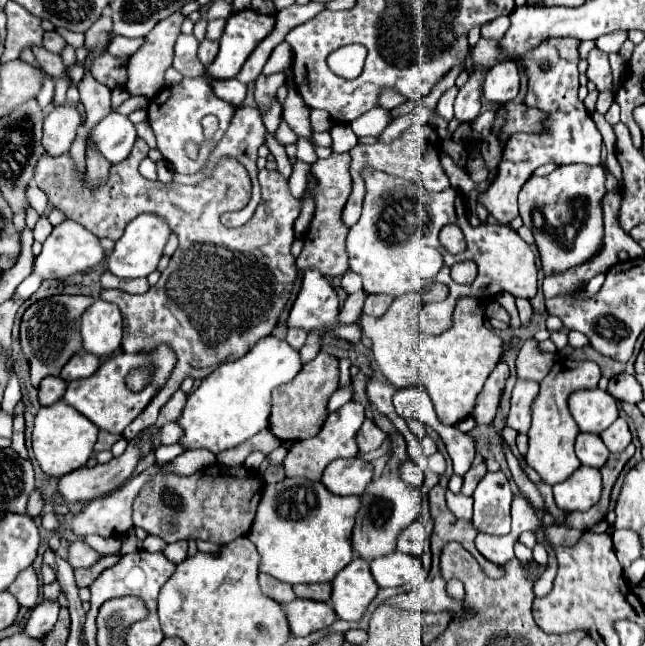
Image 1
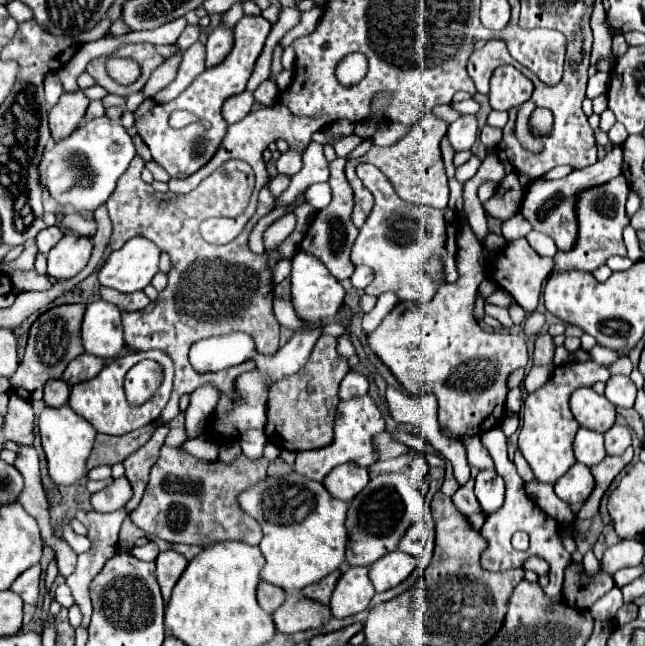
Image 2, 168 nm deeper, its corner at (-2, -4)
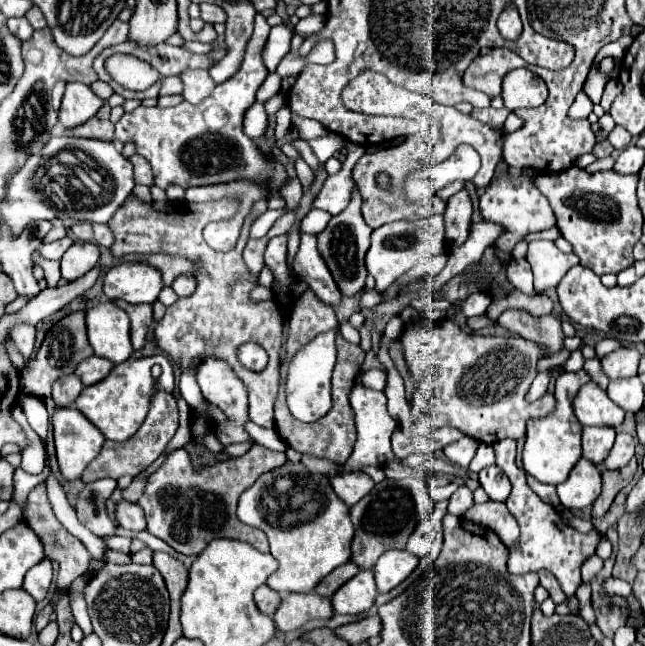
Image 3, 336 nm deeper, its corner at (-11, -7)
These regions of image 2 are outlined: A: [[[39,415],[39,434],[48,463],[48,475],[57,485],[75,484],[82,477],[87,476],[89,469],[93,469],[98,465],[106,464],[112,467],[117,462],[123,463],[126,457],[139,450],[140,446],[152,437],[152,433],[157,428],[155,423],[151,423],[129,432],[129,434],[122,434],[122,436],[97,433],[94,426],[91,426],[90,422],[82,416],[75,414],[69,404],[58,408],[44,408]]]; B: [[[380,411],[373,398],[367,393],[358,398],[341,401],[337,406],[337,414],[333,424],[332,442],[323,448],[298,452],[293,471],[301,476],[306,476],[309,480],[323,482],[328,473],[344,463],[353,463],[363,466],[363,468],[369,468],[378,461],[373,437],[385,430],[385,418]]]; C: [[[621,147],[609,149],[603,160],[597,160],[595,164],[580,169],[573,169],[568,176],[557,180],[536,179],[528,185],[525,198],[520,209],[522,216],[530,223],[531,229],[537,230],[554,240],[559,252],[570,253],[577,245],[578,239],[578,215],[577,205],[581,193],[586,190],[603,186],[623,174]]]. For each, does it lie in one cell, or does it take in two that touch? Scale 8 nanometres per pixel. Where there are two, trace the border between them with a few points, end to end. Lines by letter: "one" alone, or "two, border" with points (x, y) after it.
A: two, border (97, 433), (87, 457), (86, 465), (89, 468)
B: one
C: one

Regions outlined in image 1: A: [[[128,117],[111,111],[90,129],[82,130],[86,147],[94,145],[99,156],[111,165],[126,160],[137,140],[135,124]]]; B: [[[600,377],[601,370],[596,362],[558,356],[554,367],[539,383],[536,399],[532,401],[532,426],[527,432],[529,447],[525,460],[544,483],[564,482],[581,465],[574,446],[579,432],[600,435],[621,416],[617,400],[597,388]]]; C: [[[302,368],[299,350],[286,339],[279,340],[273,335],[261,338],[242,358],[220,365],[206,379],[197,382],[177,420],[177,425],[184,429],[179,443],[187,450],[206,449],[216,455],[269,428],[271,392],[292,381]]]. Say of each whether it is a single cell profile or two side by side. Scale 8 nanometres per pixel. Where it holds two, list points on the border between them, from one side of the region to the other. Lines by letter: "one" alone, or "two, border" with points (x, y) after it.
A: one
B: two, border (596, 388), (576, 389), (568, 397), (568, 409), (580, 431)
C: one

